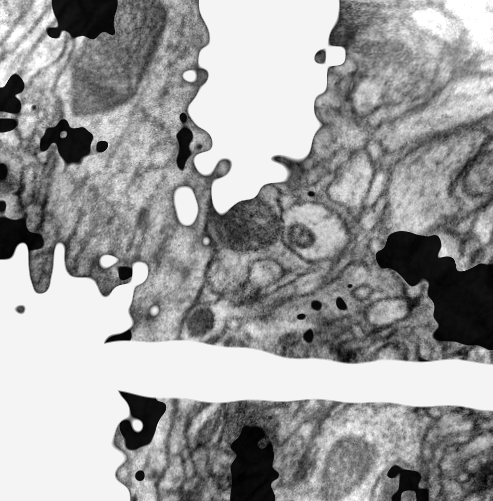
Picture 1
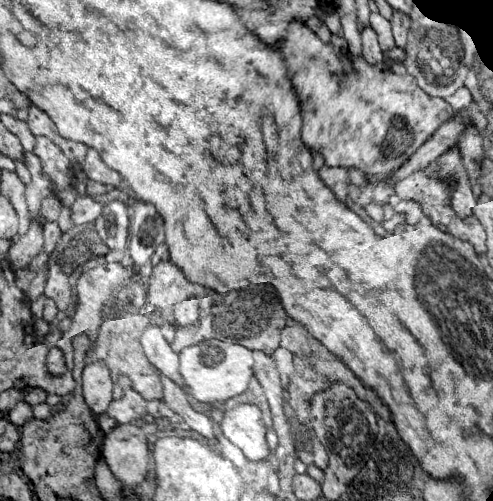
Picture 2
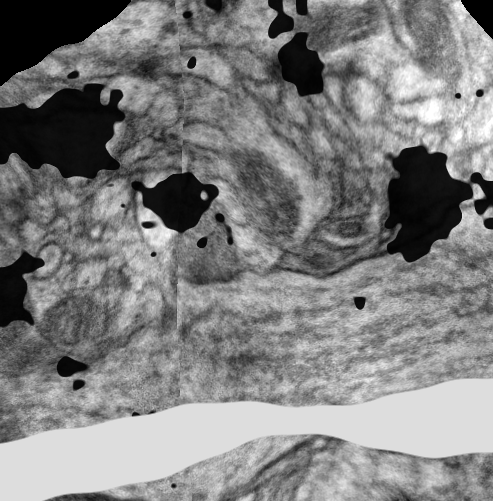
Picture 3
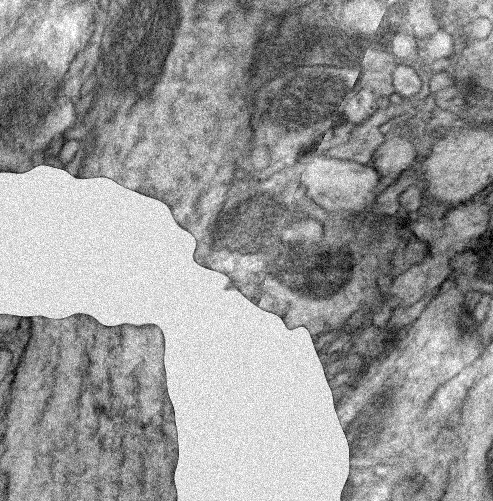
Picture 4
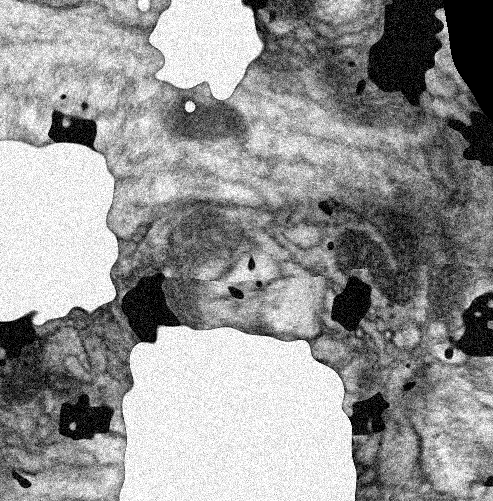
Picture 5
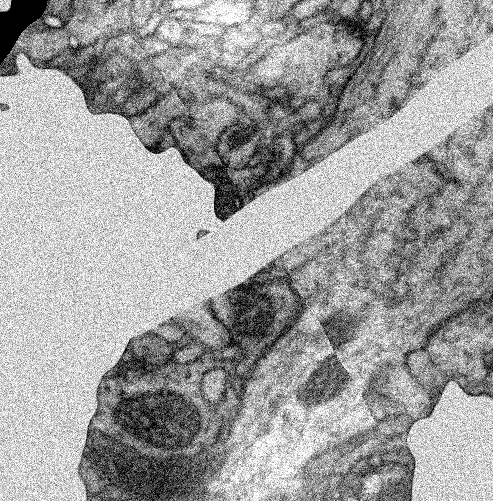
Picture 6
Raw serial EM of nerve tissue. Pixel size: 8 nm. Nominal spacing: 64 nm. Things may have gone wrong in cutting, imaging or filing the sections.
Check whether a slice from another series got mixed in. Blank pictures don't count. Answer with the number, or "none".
none

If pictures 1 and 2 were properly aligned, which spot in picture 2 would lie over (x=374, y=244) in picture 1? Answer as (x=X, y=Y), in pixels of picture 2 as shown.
(x=175, y=420)

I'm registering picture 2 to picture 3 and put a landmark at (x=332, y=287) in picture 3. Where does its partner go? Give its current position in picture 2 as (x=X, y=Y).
(x=171, y=200)

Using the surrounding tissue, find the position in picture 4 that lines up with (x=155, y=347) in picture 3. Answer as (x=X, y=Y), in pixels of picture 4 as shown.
(x=227, y=152)

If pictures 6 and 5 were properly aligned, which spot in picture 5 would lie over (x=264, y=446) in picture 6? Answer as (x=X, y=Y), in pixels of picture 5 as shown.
(x=315, y=150)

